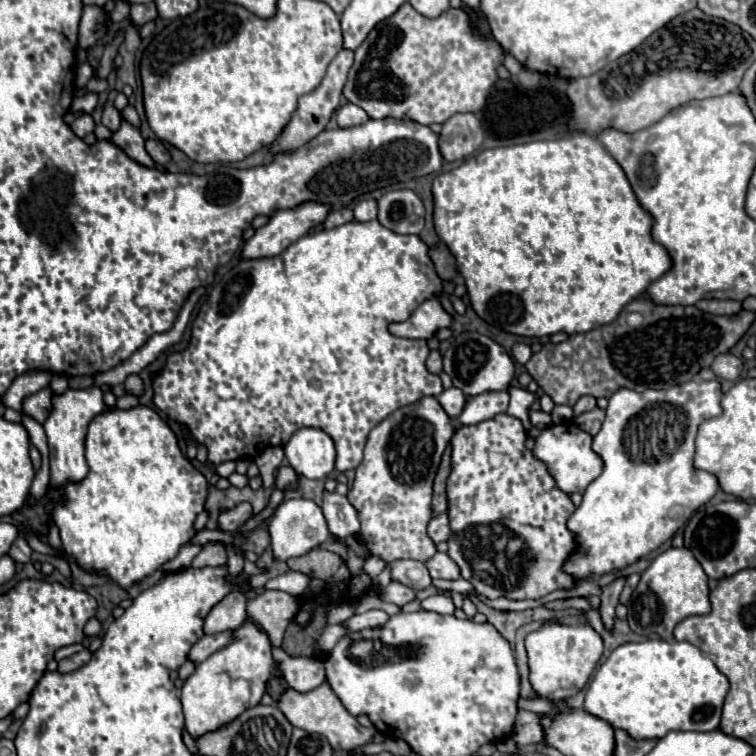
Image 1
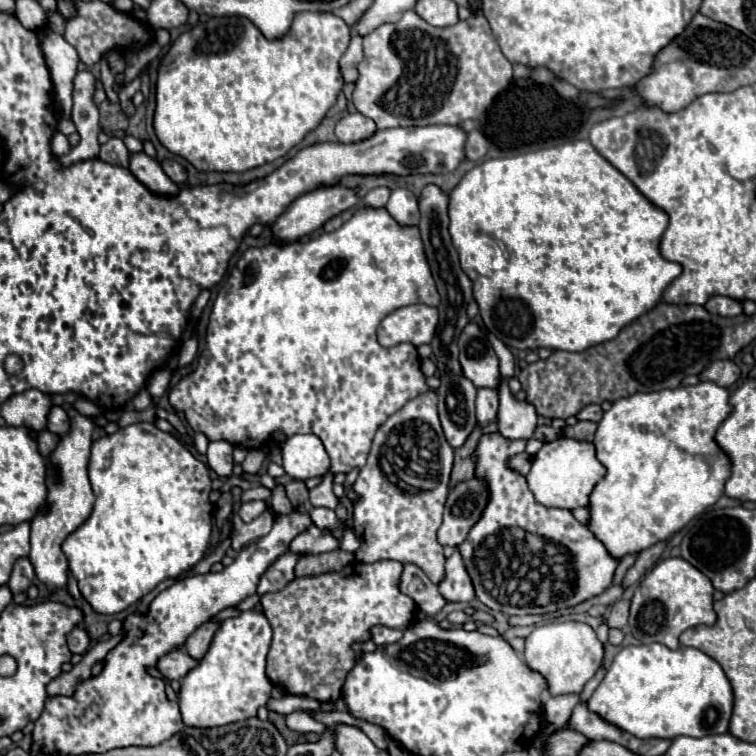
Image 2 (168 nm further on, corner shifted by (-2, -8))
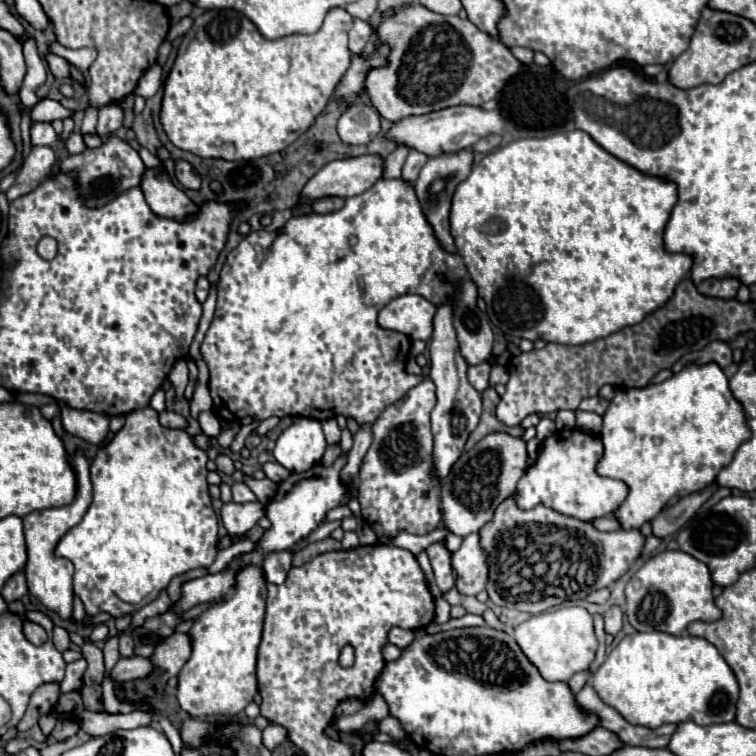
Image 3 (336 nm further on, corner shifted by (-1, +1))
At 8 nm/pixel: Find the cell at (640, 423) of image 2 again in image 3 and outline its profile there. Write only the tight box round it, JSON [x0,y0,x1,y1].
[596,364,750,530]

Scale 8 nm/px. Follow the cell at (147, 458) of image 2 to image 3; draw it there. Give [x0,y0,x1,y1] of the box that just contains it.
[56,408,218,618]

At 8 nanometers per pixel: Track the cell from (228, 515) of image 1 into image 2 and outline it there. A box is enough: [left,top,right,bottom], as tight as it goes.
[239,501,267,523]

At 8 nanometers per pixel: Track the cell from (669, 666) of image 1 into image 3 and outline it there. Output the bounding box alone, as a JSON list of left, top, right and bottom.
[590,632,738,730]

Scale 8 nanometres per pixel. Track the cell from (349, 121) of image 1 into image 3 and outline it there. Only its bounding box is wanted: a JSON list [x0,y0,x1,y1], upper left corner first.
[336,102,380,144]

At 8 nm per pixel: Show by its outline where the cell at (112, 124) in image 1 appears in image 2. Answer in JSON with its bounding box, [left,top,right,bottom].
[97,137,129,167]

